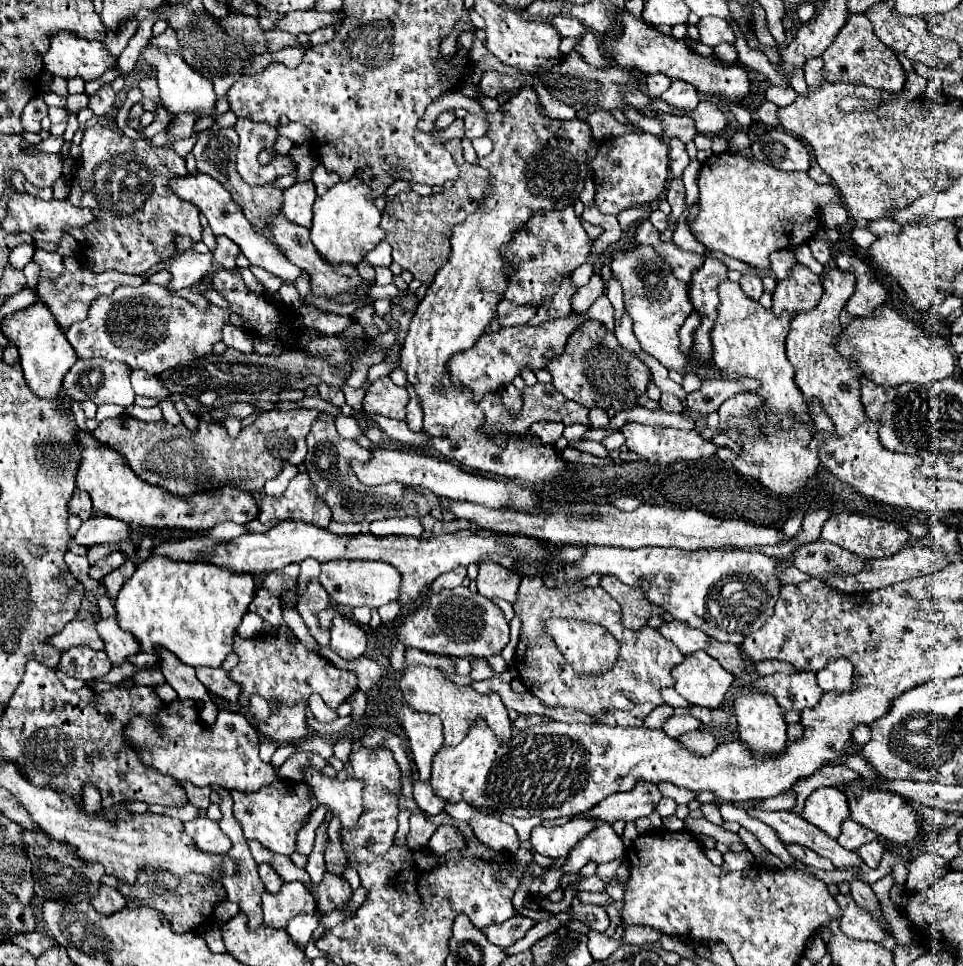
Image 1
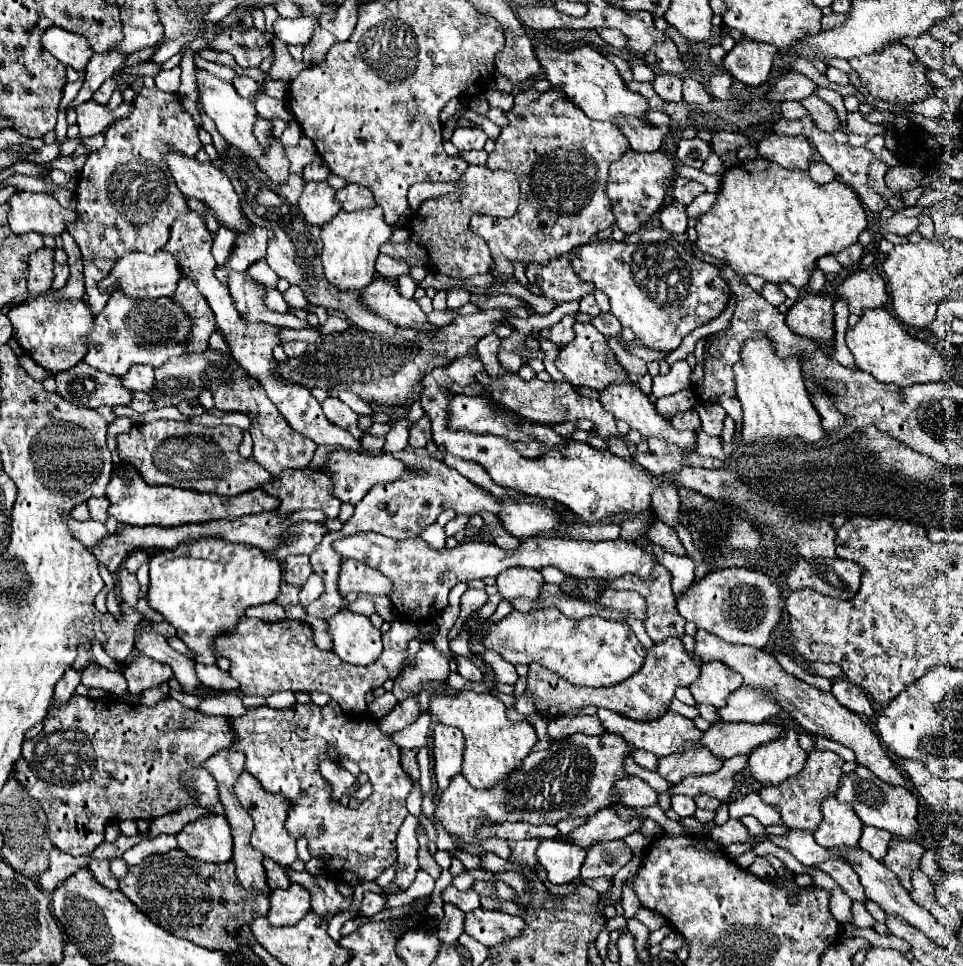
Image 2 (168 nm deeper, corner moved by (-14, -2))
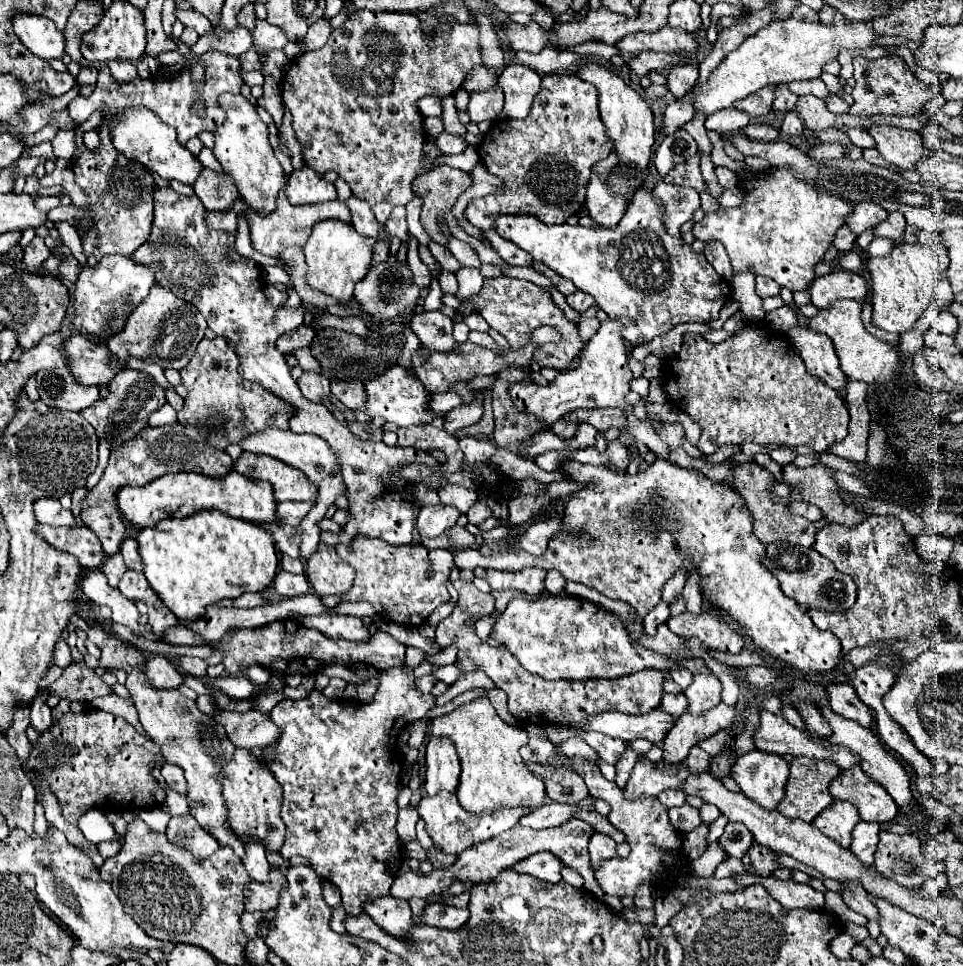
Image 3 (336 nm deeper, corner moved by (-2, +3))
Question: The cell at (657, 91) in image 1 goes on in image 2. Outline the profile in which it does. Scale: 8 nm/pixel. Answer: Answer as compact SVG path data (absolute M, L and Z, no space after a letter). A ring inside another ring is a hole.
M658 74L654 80L654 90L662 100L680 102L682 100L682 80L674 74Z

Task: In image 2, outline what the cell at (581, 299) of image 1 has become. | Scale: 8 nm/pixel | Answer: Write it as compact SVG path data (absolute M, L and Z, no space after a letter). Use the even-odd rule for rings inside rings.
M588 294L580 300L580 312L586 312L586 314L592 314L592 316L598 316L600 314L600 306L596 304L594 296Z

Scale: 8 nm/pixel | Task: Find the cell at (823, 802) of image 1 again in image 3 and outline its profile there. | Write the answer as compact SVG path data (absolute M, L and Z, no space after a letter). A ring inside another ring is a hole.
M834 801L826 811L822 811L812 825L816 825L826 837L836 841L842 847L850 847L852 843L852 829L860 823L858 809L850 803Z

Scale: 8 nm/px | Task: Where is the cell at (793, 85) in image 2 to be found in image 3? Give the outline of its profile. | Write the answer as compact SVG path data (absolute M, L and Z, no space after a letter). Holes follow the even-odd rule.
M762 87L760 91L748 95L746 99L736 101L734 109L744 111L750 117L760 117L772 109L772 101L774 101L774 87Z

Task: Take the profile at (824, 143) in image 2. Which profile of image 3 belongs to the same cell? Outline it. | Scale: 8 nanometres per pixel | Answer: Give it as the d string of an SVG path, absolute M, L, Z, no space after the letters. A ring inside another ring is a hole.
M750 123L748 127L742 129L742 133L748 137L748 139L754 139L754 141L776 141L778 139L778 131L770 125L758 125L758 123Z

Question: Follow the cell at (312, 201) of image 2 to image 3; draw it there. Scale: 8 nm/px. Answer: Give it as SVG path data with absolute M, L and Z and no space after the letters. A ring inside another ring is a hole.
M302 167L290 173L286 195L292 205L324 203L336 199L336 187L334 183L328 183L324 177L314 173L310 167Z

